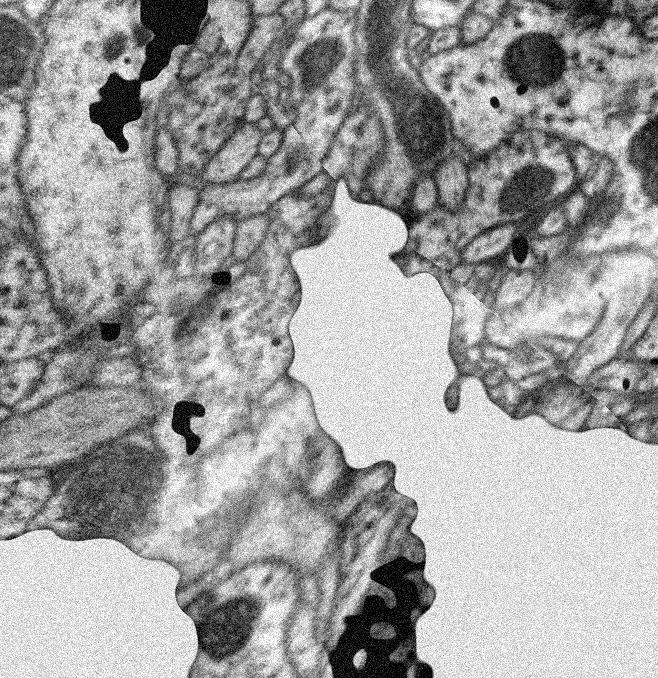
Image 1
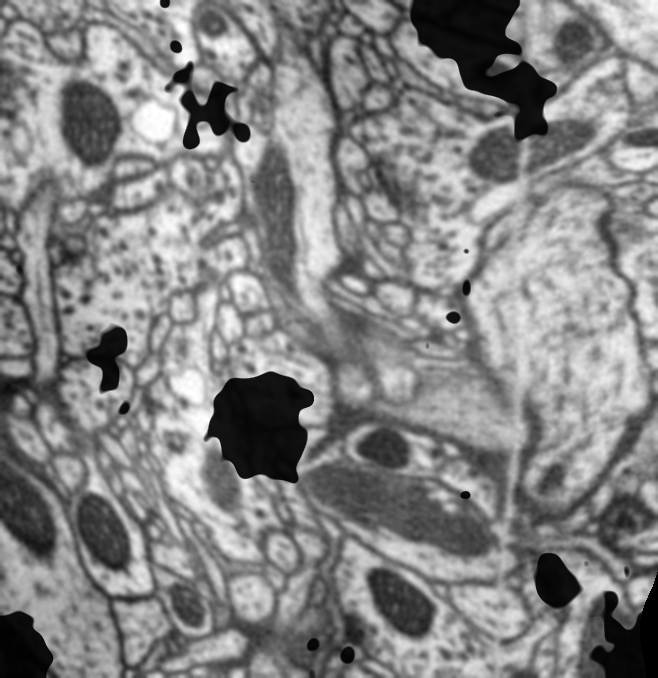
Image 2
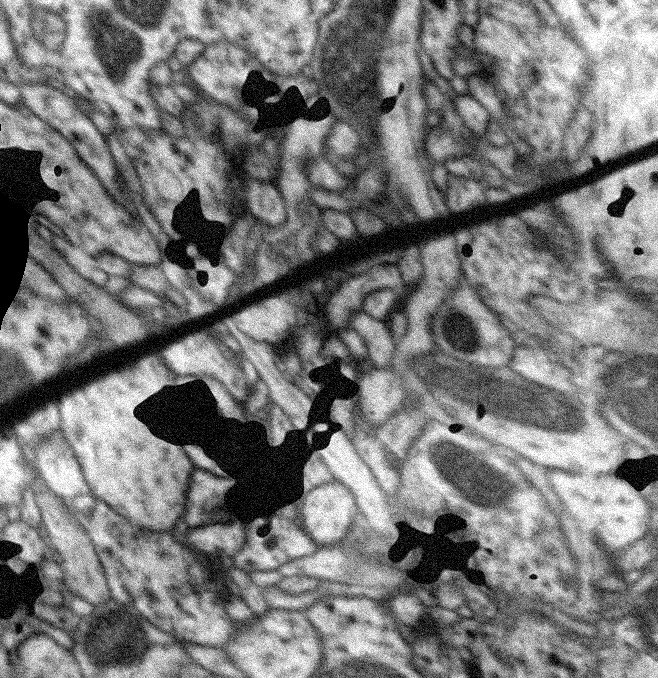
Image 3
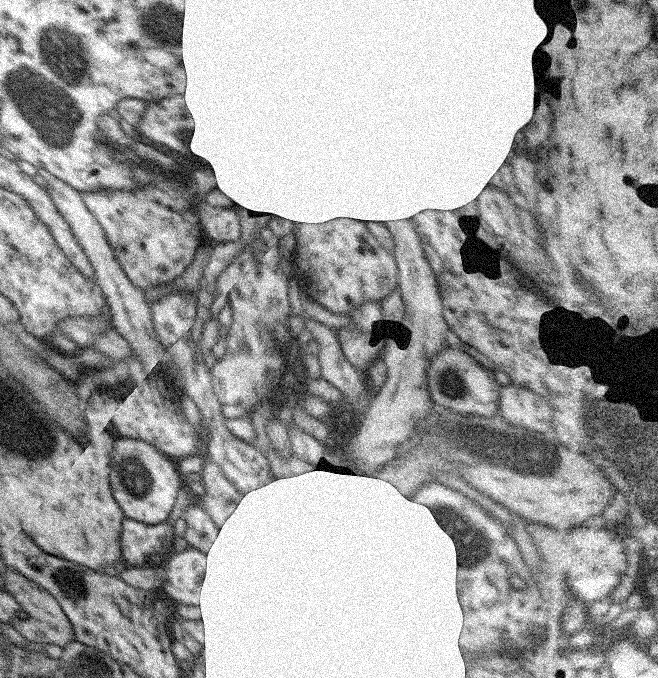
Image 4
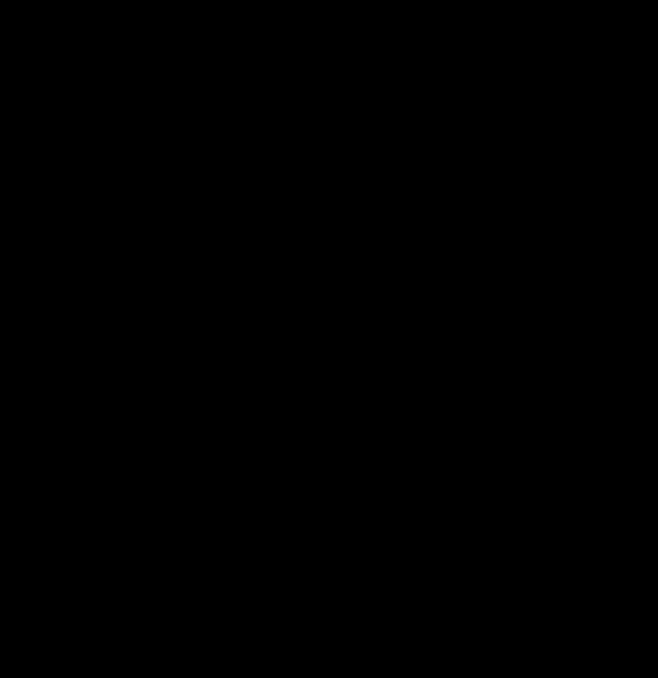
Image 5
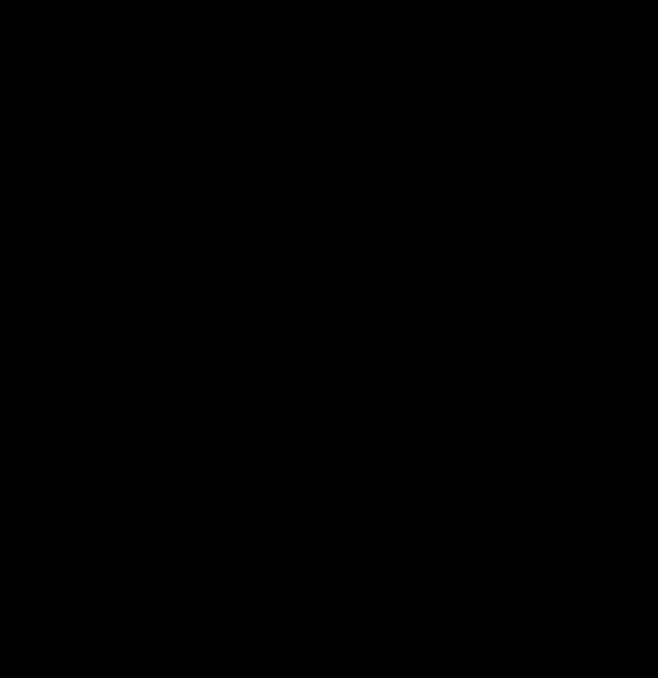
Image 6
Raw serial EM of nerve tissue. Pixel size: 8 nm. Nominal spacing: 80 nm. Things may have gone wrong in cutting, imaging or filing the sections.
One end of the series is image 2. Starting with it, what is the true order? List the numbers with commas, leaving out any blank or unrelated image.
2, 3, 4, 1

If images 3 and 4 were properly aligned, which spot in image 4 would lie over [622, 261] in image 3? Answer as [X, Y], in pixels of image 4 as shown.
[603, 303]

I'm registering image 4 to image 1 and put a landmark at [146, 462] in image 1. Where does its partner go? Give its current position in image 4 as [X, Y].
[598, 402]

